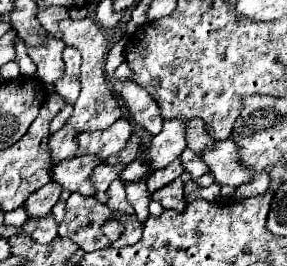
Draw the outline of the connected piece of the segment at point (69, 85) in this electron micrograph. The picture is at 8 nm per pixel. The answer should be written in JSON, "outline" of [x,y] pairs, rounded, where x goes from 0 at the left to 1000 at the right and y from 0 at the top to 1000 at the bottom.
{"outline":[[[251,173],[223,180],[223,233],[230,233],[230,278],[216,301],[188,316],[195,346],[230,383],[265,383],[279,353],[279,203]]]}

